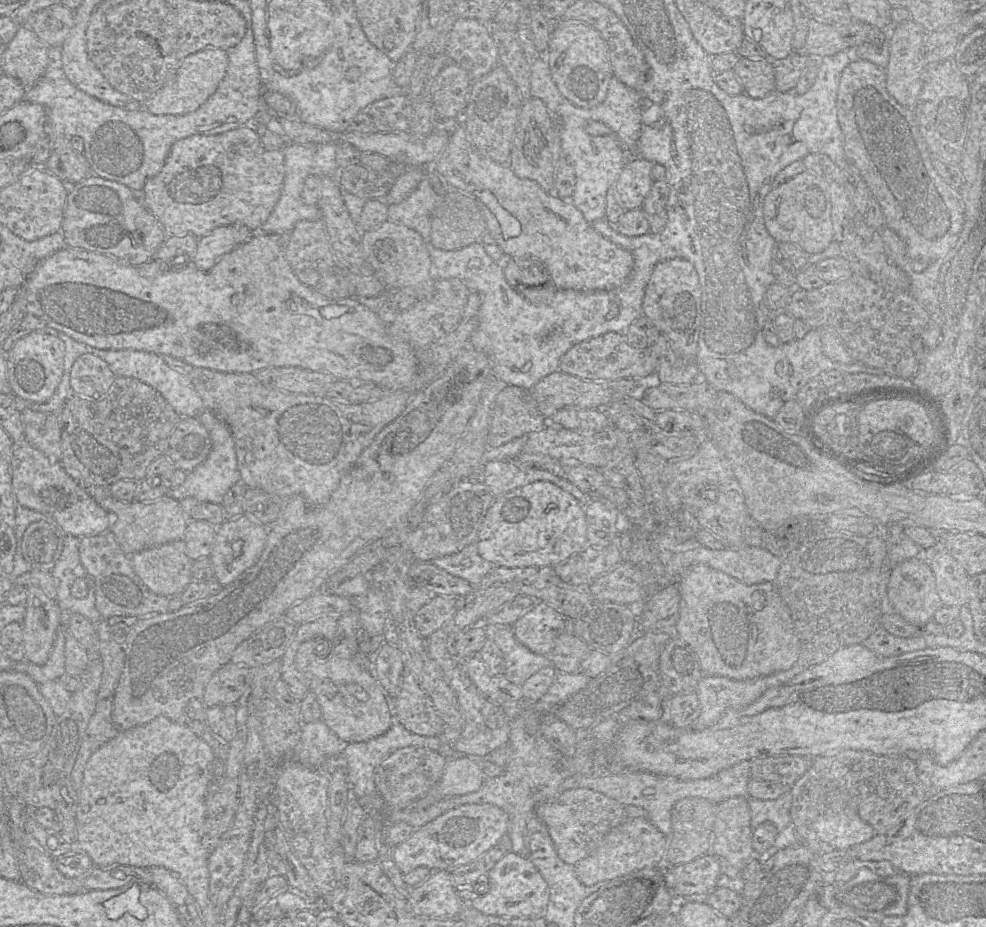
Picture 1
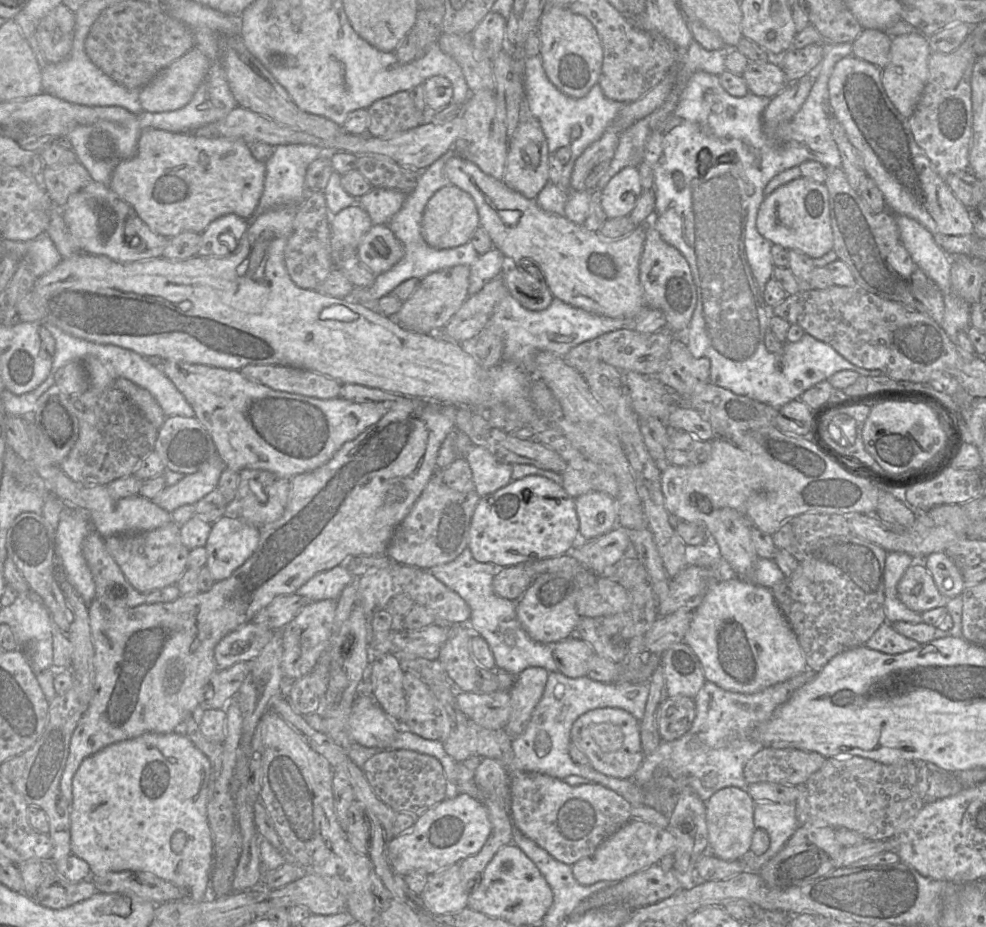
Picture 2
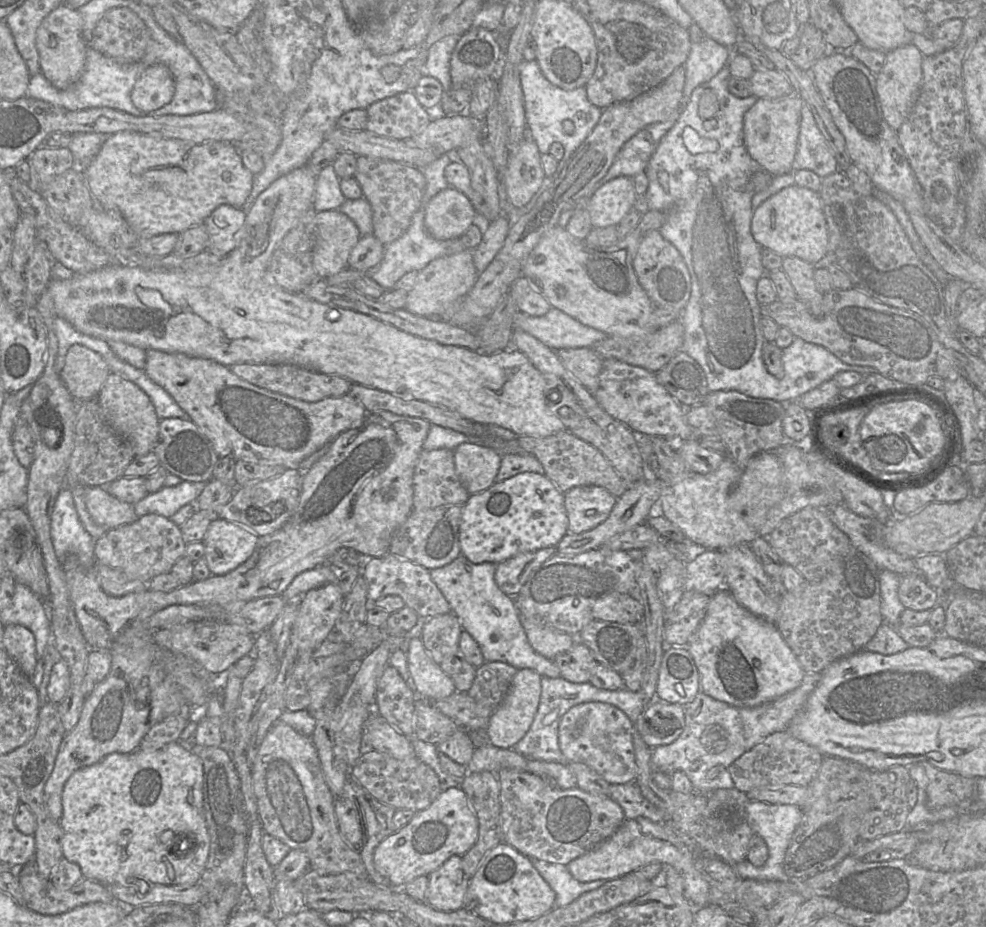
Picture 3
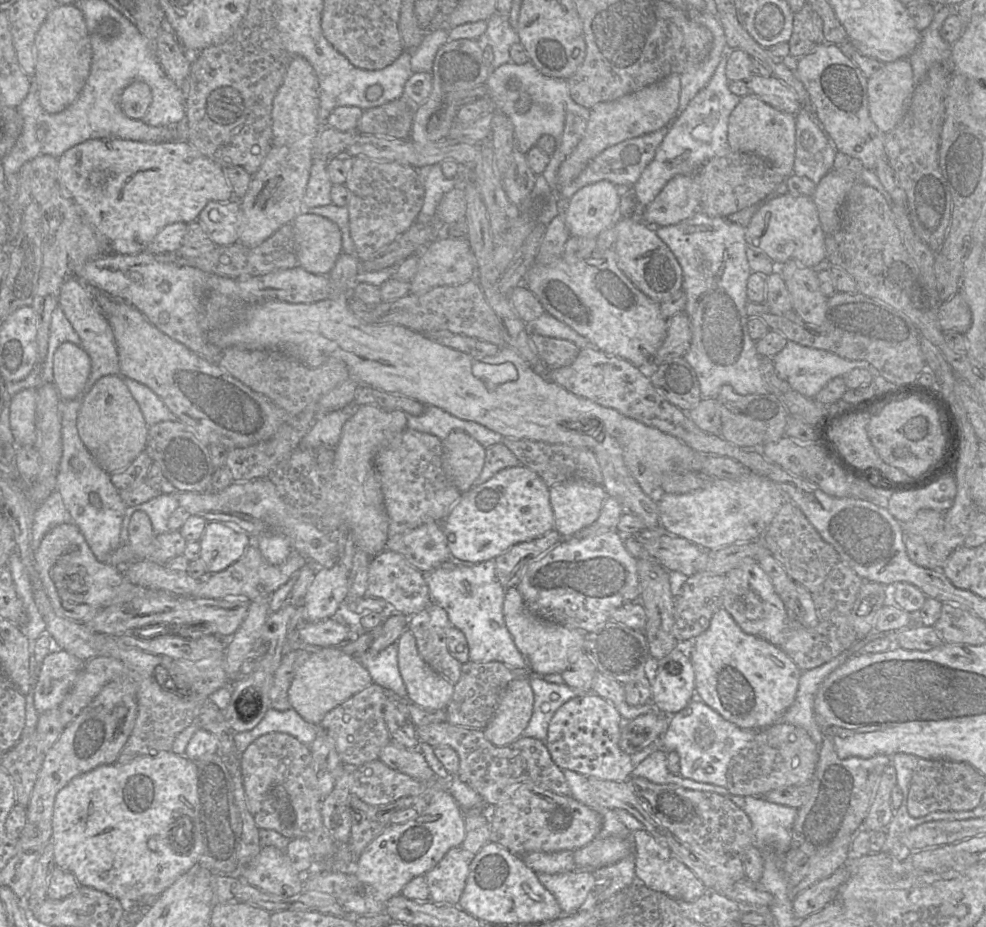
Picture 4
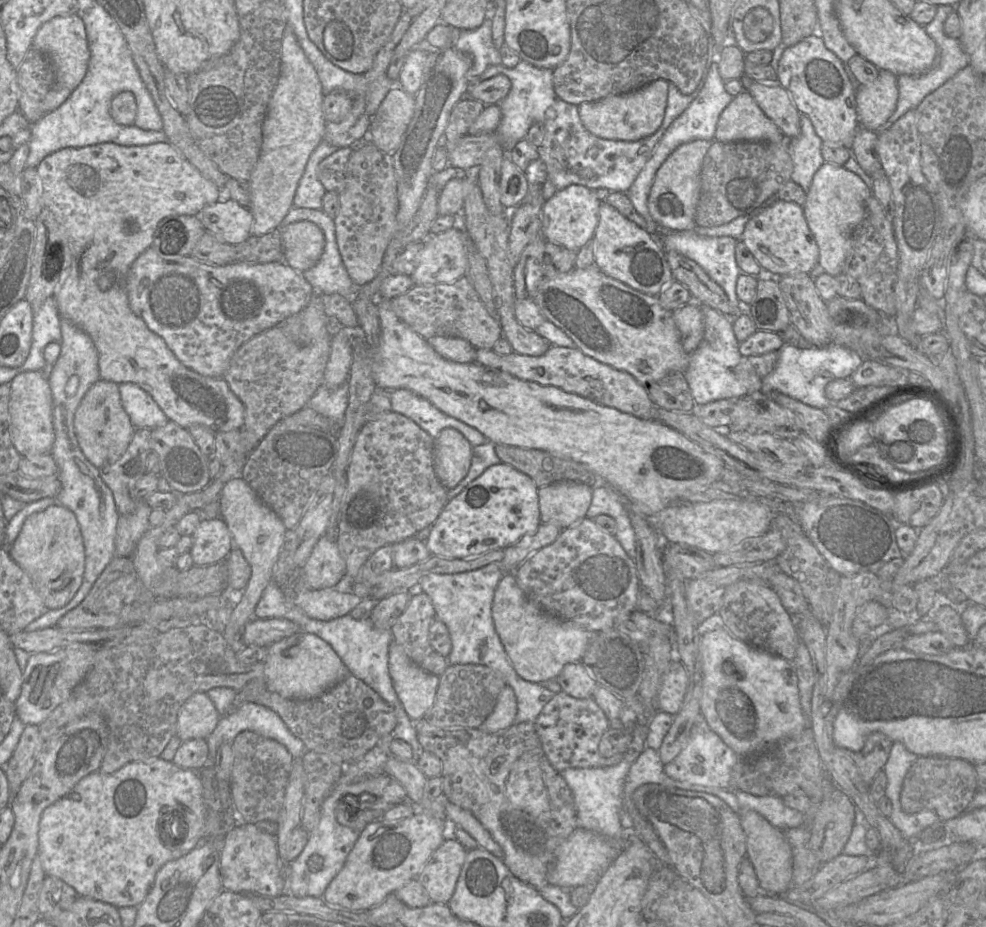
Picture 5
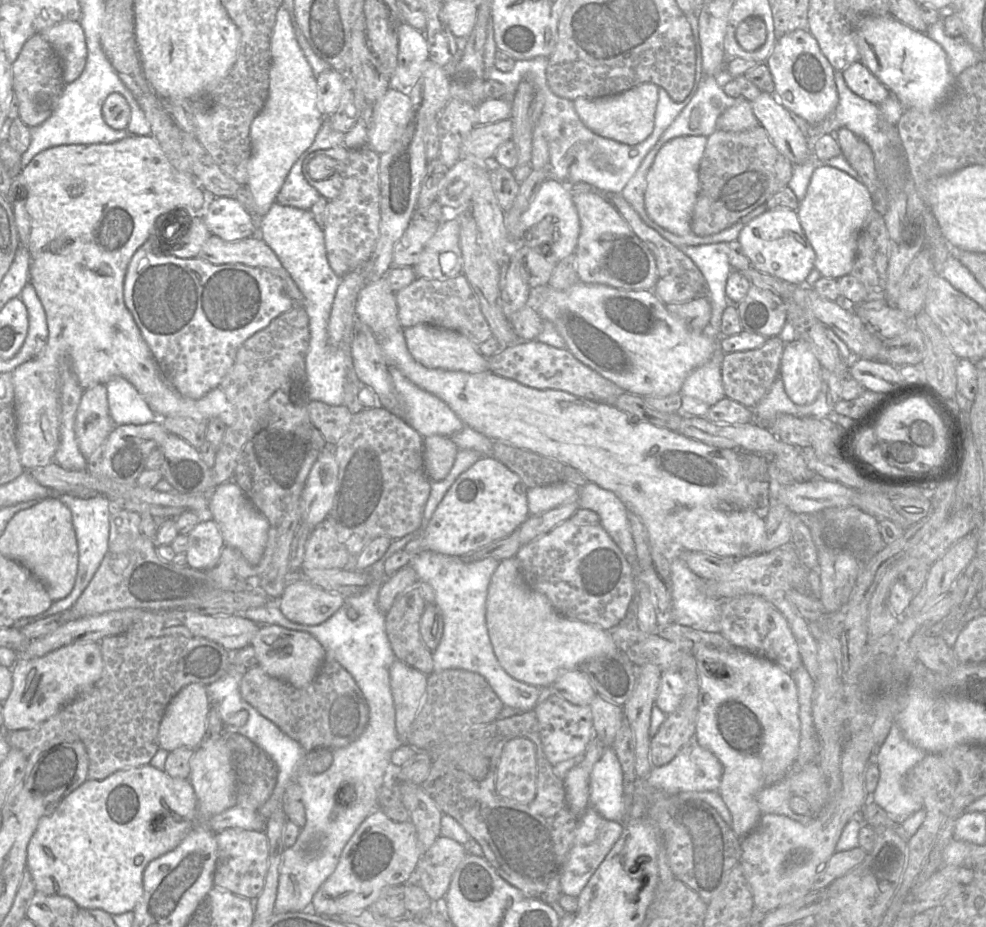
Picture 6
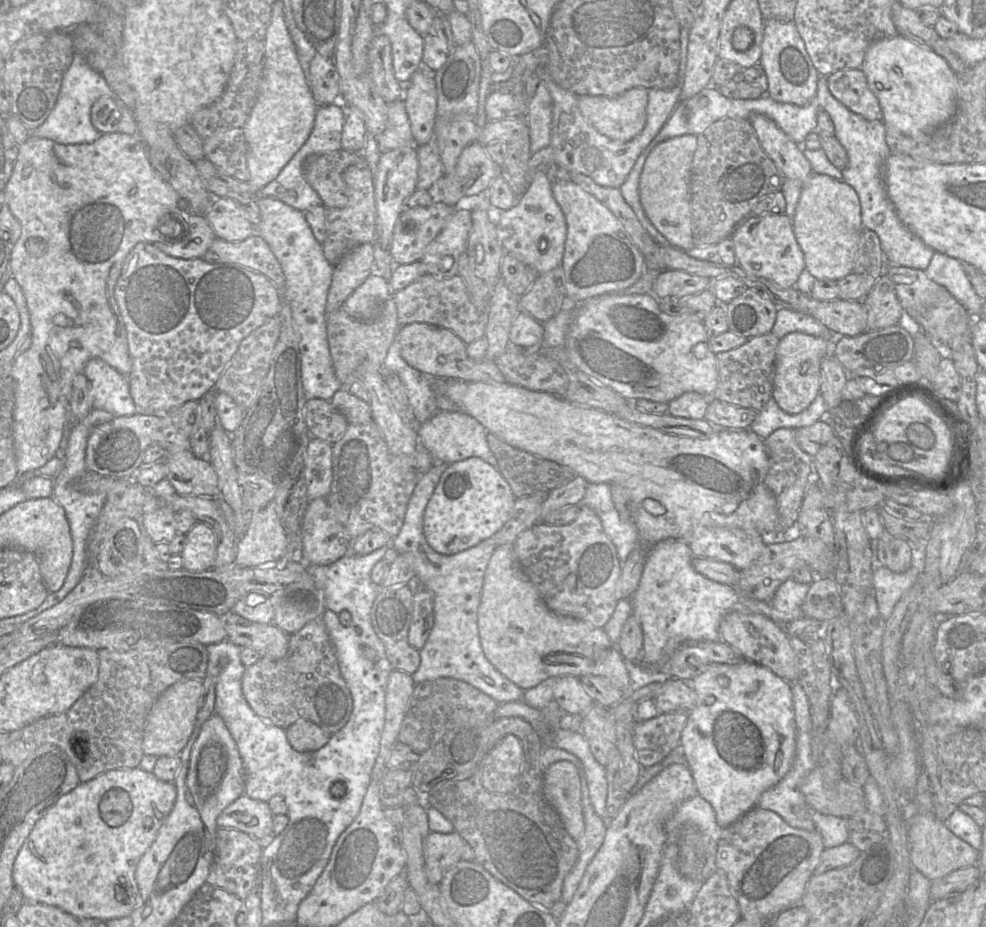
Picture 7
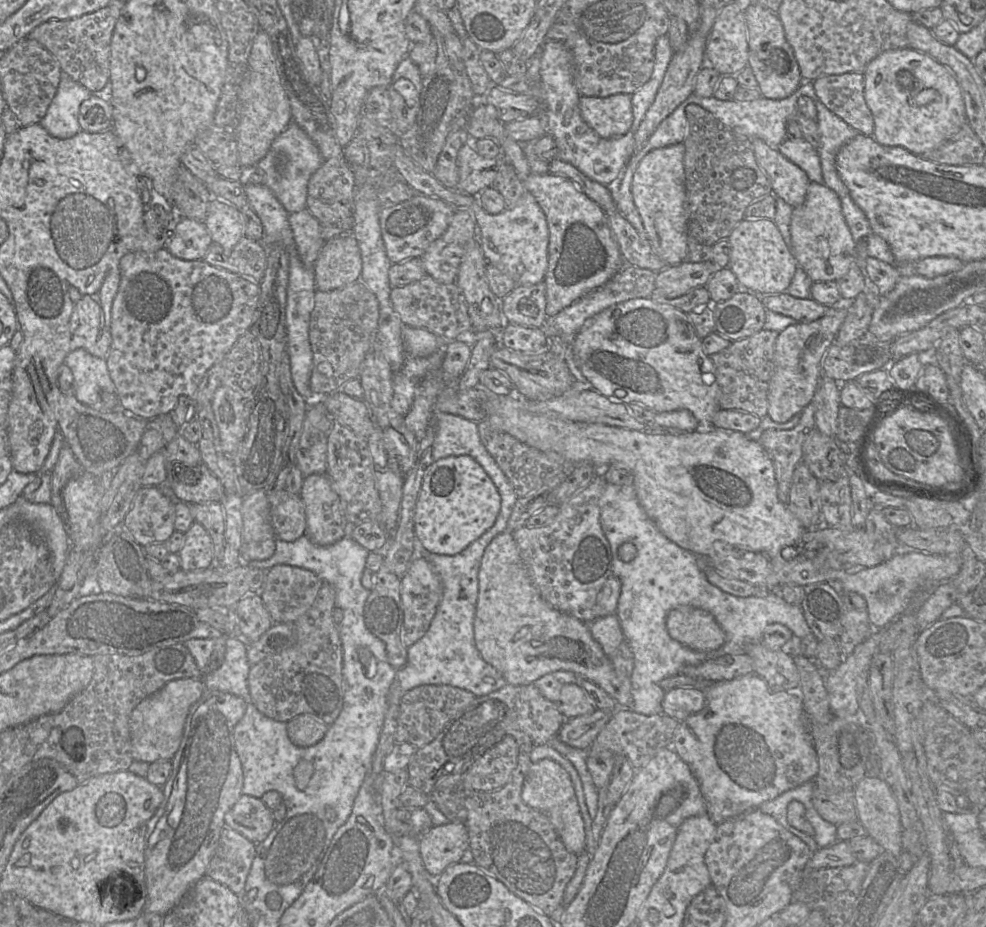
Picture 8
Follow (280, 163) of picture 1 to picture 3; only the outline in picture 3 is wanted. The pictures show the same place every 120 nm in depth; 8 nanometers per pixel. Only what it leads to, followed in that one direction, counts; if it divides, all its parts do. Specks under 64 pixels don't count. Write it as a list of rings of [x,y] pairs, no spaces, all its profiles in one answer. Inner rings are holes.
[[[120,132],[108,136],[98,154],[84,168],[83,174],[98,206],[106,211],[119,212],[142,239],[167,233],[181,234],[204,223],[222,204],[243,208],[255,177],[243,165],[240,151],[231,142],[215,140],[195,143],[137,132]]]

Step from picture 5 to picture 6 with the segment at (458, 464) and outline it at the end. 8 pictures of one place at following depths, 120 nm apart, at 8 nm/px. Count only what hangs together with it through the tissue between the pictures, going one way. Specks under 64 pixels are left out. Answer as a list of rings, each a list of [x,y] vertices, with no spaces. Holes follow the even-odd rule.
[[[431,435],[424,438],[424,467],[431,481],[441,481],[451,471],[459,451],[451,437]]]

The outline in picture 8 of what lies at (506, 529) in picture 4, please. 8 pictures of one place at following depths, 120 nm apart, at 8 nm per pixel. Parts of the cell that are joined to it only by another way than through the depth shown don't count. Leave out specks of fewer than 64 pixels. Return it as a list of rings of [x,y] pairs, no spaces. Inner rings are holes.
[[[468,455],[445,457],[434,461],[423,476],[414,515],[415,535],[431,553],[456,555],[493,526],[500,507],[501,498],[496,486],[475,459]]]

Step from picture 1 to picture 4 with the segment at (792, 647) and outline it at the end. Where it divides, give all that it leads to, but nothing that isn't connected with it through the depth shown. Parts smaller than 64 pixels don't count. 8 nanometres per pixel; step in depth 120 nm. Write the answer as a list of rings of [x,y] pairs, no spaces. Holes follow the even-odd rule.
[[[723,607],[714,614],[708,629],[686,647],[695,672],[696,698],[738,727],[768,728],[793,704],[800,668],[781,647],[745,633]]]

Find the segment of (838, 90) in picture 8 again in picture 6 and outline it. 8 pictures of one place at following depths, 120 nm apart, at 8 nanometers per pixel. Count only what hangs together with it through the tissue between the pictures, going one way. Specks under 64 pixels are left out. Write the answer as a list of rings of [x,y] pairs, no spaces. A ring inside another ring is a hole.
[[[856,61],[842,70],[847,87],[859,97],[880,105],[890,95],[888,89],[862,64]]]

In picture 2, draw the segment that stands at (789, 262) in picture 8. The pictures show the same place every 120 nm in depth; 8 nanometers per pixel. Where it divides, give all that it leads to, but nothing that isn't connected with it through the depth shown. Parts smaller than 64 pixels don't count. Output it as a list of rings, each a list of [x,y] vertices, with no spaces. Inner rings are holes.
[[[803,176],[777,187],[761,202],[756,228],[772,244],[801,251],[812,259],[822,257],[833,248],[827,187]]]

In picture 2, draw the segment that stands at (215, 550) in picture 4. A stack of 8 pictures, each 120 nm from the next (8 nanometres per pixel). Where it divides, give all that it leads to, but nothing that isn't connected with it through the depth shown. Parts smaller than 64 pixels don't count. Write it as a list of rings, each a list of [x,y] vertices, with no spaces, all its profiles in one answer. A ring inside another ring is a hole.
[[[225,514],[211,524],[205,549],[206,566],[215,581],[224,580],[239,568],[256,550],[260,527],[236,514]]]

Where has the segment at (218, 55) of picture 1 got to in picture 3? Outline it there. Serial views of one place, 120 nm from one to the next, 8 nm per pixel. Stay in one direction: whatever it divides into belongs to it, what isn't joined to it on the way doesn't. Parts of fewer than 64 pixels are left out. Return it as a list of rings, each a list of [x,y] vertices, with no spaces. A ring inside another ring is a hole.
[[[163,64],[147,68],[137,79],[131,100],[145,115],[168,104],[175,93],[175,82],[170,69]]]

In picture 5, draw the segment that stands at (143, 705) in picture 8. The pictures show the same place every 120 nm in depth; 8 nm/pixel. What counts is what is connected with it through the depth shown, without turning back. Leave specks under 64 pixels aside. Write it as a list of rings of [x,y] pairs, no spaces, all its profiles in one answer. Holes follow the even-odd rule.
[[[195,693],[179,710],[176,736],[183,742],[191,739],[207,739],[220,718],[207,693]]]

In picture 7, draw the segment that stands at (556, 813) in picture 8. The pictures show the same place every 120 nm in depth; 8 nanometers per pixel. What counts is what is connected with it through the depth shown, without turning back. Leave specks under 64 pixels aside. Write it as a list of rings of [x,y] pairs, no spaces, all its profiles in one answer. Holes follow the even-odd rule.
[[[569,761],[551,764],[543,774],[544,796],[558,812],[569,835],[576,841],[585,828],[578,768]]]

